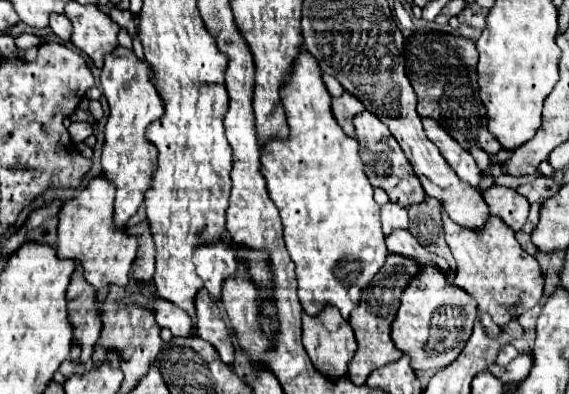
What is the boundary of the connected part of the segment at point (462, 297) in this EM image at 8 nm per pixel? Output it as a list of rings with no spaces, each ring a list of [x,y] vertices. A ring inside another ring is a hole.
[[[428,265],[410,281],[400,299],[400,309],[392,323],[392,341],[402,353],[410,355],[414,371],[436,373],[462,353],[468,341],[468,329],[472,329],[476,317],[478,305],[474,297],[468,297],[468,293],[454,283],[448,285],[444,273]]]

